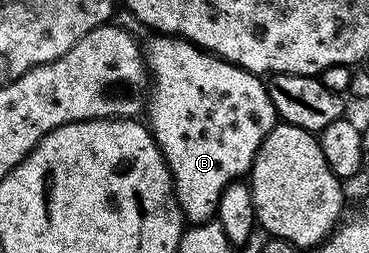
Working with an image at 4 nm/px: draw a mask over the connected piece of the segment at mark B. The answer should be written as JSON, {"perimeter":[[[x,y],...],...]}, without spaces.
{"perimeter":[[[156,34],[153,37],[153,40],[148,44],[148,48],[146,44],[146,67],[150,73],[150,99],[146,104],[146,123],[152,133],[152,137],[156,140],[156,145],[160,147],[164,161],[168,163],[168,169],[172,175],[172,184],[176,188],[176,200],[180,203],[180,210],[184,213],[185,221],[189,225],[203,224],[204,221],[215,217],[216,207],[222,198],[222,190],[226,190],[228,184],[239,181],[251,173],[252,163],[266,138],[266,134],[278,123],[276,107],[274,102],[270,102],[267,83],[257,73],[247,72],[239,64],[234,64],[230,60],[225,60],[222,56],[217,56],[215,52],[207,51],[197,46],[197,44],[183,40],[181,36]]]}

